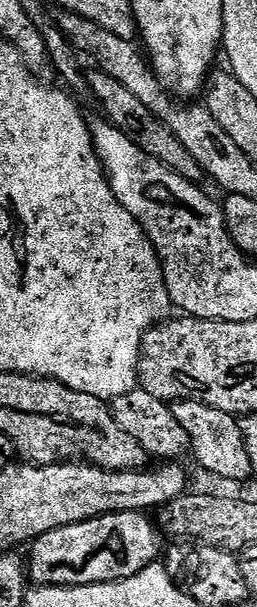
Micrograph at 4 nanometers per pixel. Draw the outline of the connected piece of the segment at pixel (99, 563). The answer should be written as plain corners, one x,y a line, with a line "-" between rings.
146,512
106,513
69,527
57,527
30,542
29,577
36,586
96,585
129,579
161,557
161,530

